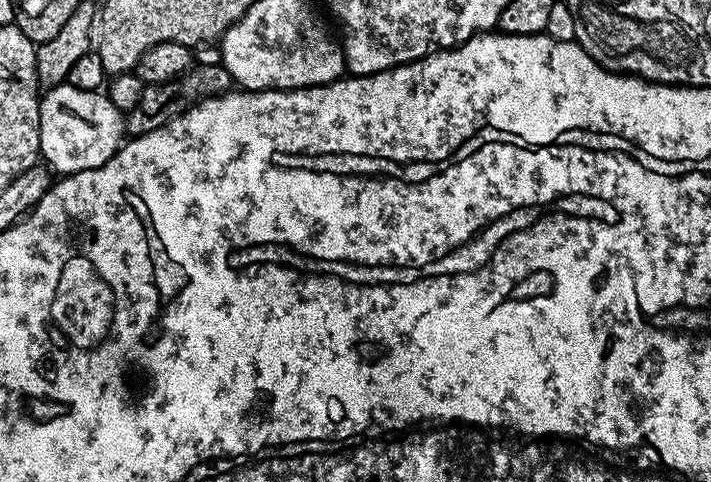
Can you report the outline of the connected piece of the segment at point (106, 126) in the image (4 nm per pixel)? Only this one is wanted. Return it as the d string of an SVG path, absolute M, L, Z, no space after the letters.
M65 82L47 89L40 97L40 154L53 173L73 176L76 172L102 166L120 149L125 136L125 117L103 91L78 90L78 86Z

